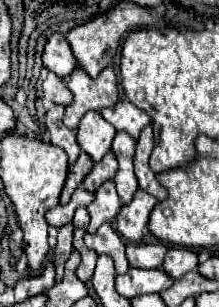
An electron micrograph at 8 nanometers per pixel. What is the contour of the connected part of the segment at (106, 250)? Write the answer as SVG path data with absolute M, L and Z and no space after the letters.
M102 224L96 234L86 234L84 242L96 254L112 256L114 266L116 266L116 274L124 274L130 270L130 264L126 260L126 246L124 246L122 238L118 236L118 232L112 230L110 224Z

